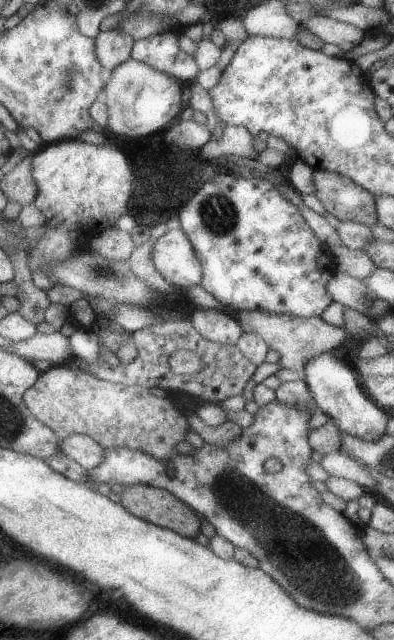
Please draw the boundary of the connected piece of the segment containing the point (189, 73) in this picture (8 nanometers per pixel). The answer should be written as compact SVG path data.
M179 30L155 34L135 42L132 59L139 60L179 78L183 84L197 80L201 66L193 55L186 54L179 48Z

